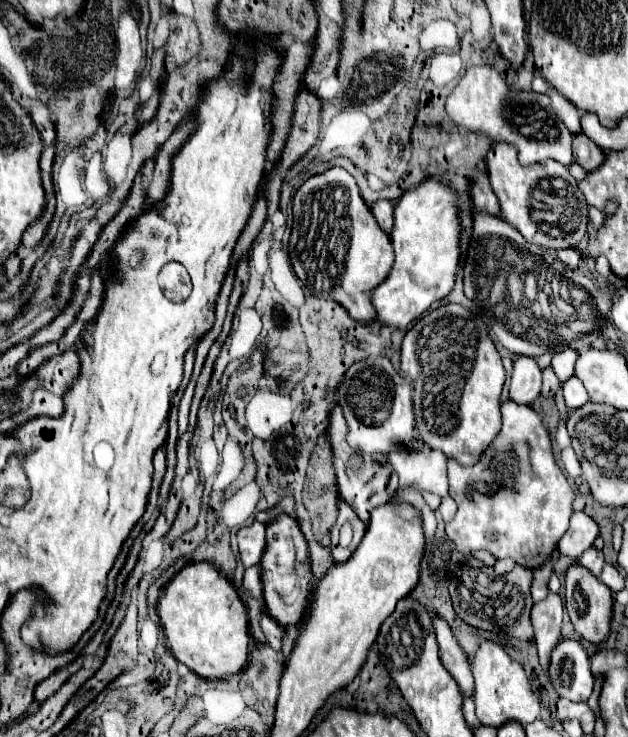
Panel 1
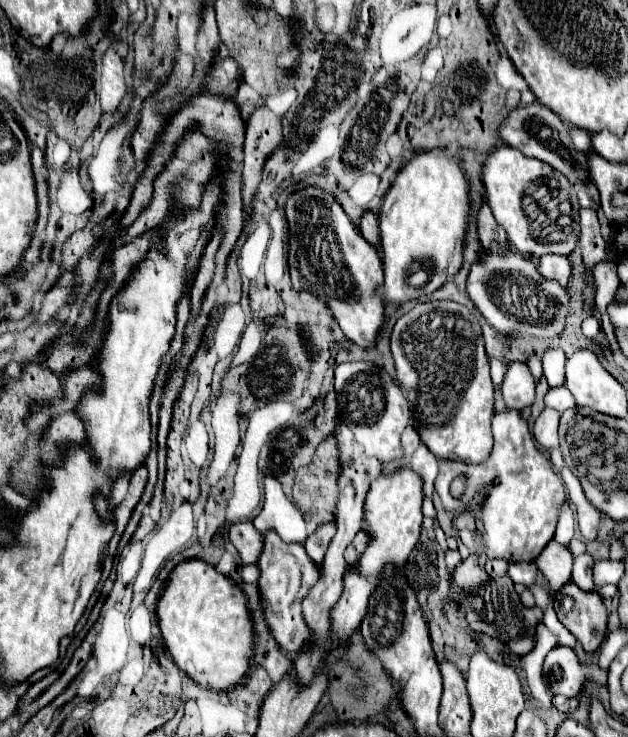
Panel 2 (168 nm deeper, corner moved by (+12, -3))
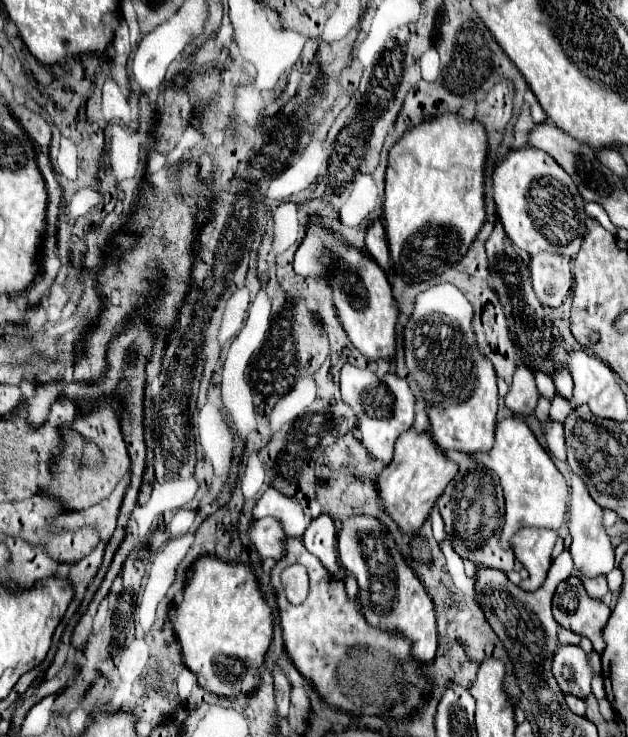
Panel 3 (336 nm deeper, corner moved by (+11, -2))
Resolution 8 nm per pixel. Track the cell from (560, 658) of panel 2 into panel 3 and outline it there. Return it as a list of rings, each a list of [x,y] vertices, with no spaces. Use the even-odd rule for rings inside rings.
[[[559,646],[553,658],[553,676],[563,690],[563,694],[573,694],[579,698],[585,698],[591,694],[591,682],[595,676],[601,676],[601,656],[593,650],[591,656],[587,656],[579,646]]]

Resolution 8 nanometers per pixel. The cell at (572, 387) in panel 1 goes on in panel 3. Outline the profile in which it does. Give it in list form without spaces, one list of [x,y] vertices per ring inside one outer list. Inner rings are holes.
[[[557,394],[557,396],[551,400],[551,418],[553,418],[553,420],[563,422],[563,420],[569,416],[571,410],[573,410],[573,404],[571,404],[567,398],[563,398],[561,394]]]

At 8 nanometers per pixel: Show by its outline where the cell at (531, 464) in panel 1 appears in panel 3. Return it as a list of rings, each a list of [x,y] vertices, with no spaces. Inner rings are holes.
[[[505,418],[497,424],[495,430],[495,444],[485,454],[479,452],[475,458],[493,470],[499,476],[503,496],[505,496],[505,524],[499,536],[499,544],[505,550],[513,550],[513,536],[525,528],[549,528],[557,530],[567,520],[567,502],[569,502],[569,486],[561,472],[551,462],[549,454],[541,448],[537,438],[533,436],[531,428],[519,418]]]

